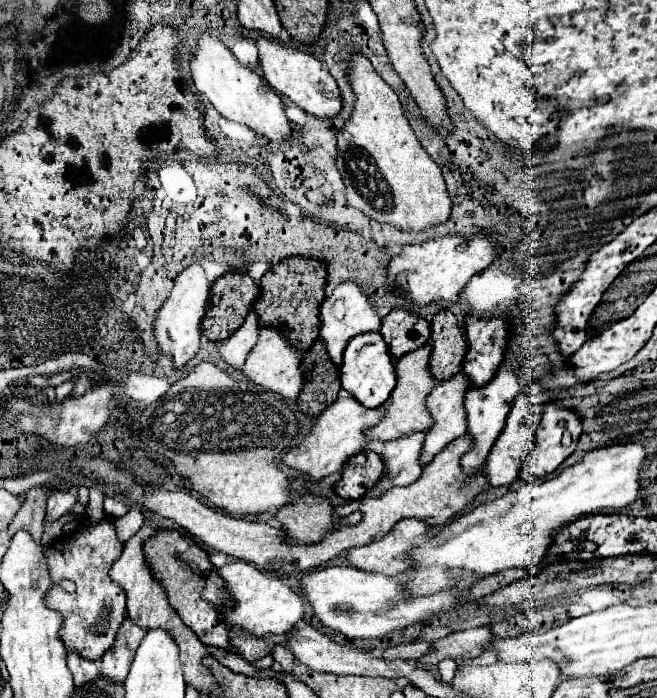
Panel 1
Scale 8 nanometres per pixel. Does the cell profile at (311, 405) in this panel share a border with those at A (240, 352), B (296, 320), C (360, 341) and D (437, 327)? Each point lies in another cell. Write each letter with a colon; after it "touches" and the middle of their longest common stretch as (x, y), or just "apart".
A: apart
B: touches (312, 345)
C: touches (339, 376)
D: apart

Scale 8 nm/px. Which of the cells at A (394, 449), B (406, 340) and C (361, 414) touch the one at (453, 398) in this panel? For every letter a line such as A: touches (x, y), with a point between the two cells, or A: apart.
A: touches (421, 450)
B: apart
C: apart

